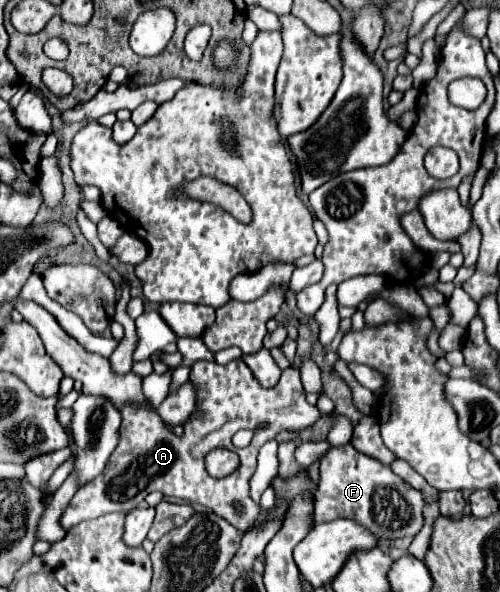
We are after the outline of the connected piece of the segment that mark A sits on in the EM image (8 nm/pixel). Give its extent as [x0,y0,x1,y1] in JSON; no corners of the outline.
[60,360,320,532]

